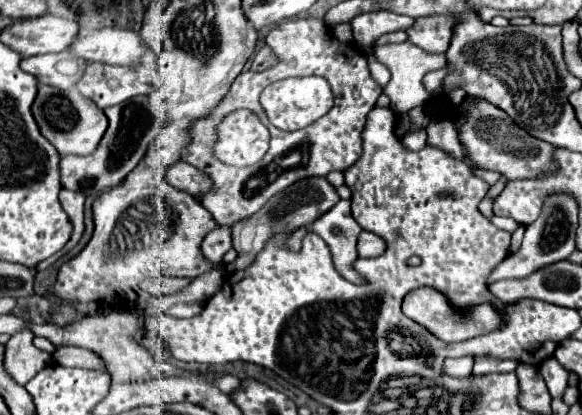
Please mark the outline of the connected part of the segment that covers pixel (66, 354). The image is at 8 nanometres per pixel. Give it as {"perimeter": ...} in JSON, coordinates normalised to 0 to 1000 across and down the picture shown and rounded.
{"perimeter":[[[132,834],[98,839],[91,867],[112,884],[156,887],[156,892],[184,892],[180,872],[156,843]]]}

